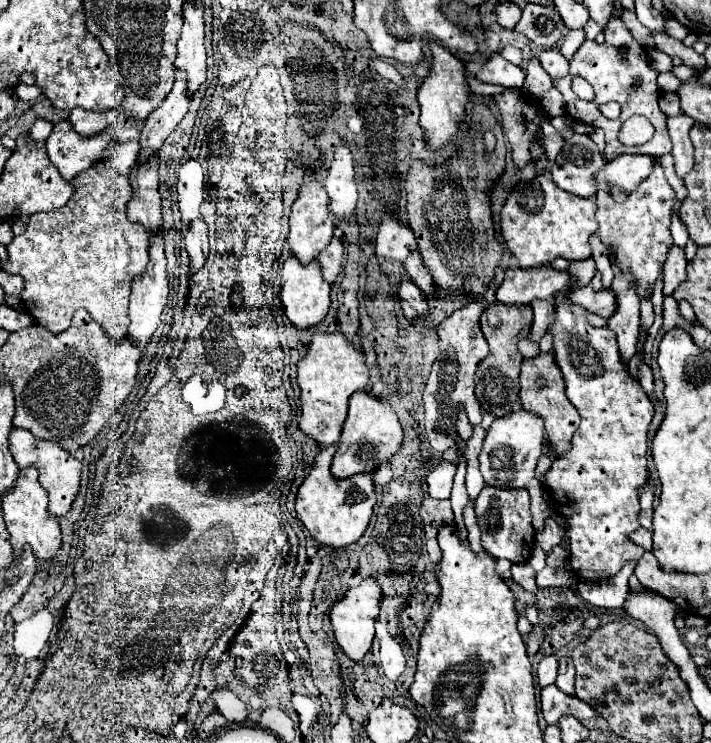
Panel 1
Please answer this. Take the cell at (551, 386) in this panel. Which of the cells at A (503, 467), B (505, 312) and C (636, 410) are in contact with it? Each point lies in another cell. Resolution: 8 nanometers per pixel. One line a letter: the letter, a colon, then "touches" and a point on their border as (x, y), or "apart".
A: touches (538, 417)
B: touches (519, 383)
C: touches (569, 402)

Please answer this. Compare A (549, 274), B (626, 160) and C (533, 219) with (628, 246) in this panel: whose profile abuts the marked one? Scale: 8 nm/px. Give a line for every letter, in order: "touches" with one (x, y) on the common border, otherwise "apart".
A: apart
B: touches (643, 179)
C: touches (595, 214)

